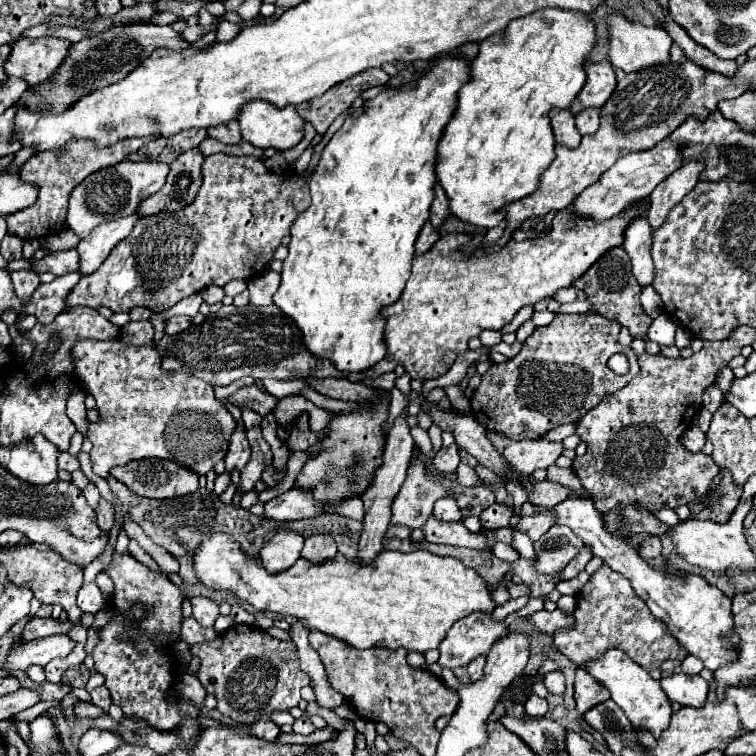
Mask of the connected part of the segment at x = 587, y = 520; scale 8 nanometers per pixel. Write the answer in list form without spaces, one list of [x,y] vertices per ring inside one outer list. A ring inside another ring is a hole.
[[[570,497],[562,503],[558,503],[550,511],[554,511],[554,515],[558,515],[556,525],[562,525],[562,523],[568,525],[584,541],[584,545],[590,547],[592,555],[598,555],[612,571],[618,571],[632,583],[632,589],[646,601],[650,611],[666,623],[668,631],[678,639],[678,643],[690,655],[698,657],[706,669],[716,671],[718,667],[736,659],[734,645],[738,643],[738,639],[734,639],[734,637],[728,641],[720,639],[722,633],[732,631],[732,611],[730,611],[732,599],[726,597],[720,589],[710,585],[698,573],[678,569],[670,559],[666,559],[666,563],[660,569],[650,567],[650,561],[642,559],[642,555],[638,555],[638,545],[632,545],[630,537],[616,537],[606,531],[604,519],[594,509],[592,499]]]

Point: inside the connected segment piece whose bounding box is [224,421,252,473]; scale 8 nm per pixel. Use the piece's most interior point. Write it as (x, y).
(238, 454)

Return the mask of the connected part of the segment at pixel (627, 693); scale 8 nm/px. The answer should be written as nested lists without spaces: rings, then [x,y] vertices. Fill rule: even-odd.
[[[610,649],[606,655],[602,655],[598,661],[586,663],[586,669],[590,675],[594,675],[612,695],[612,701],[624,711],[624,715],[630,719],[630,723],[642,731],[650,731],[652,735],[660,735],[660,725],[670,723],[670,699],[660,687],[660,681],[652,679],[642,665],[634,663],[624,651]]]

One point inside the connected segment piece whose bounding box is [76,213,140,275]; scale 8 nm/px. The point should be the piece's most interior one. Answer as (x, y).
(95, 249)

